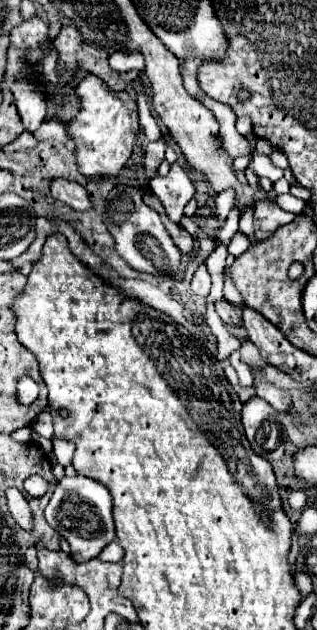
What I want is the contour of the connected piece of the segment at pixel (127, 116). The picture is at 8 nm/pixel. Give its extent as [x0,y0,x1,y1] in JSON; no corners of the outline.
[69,74,139,178]

